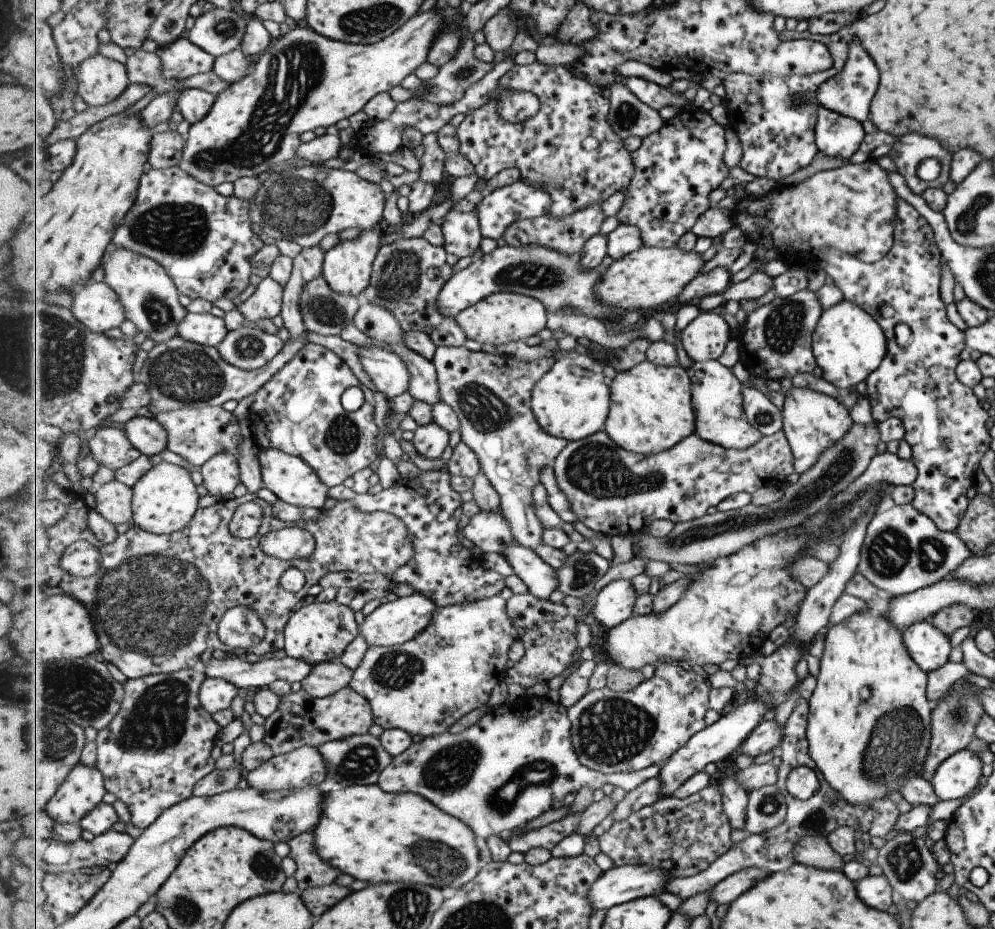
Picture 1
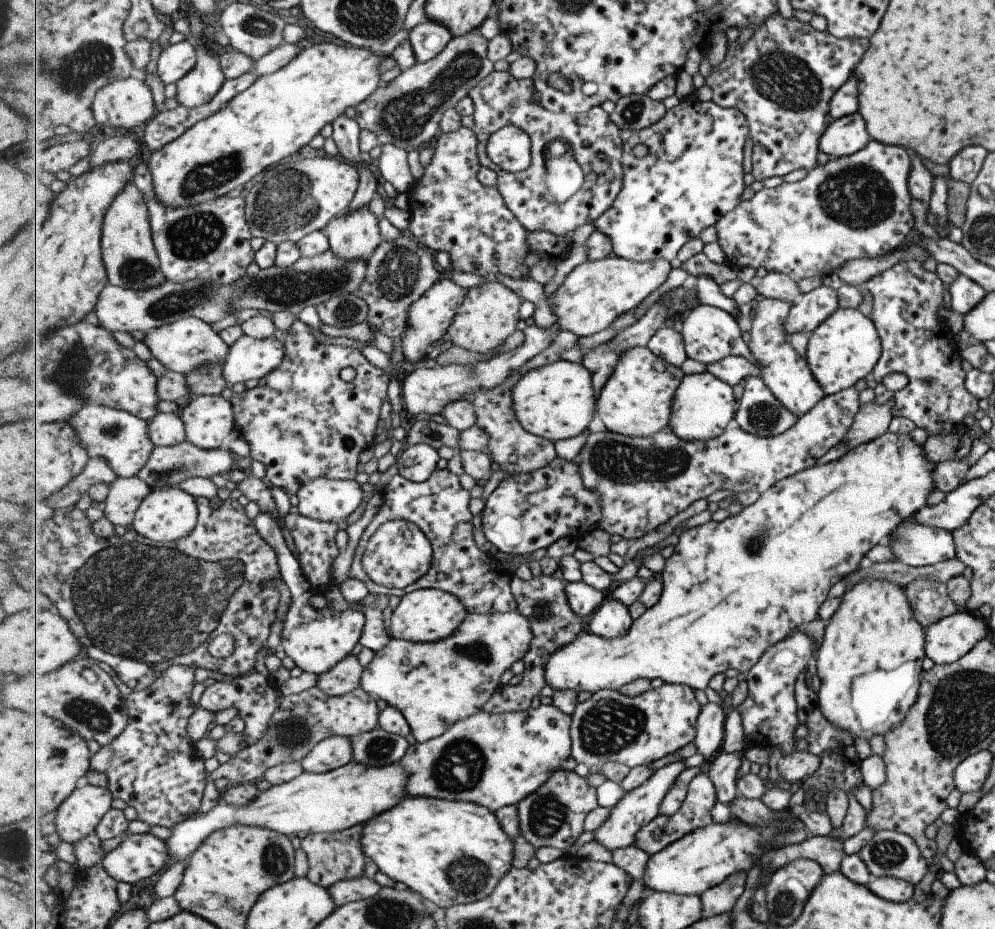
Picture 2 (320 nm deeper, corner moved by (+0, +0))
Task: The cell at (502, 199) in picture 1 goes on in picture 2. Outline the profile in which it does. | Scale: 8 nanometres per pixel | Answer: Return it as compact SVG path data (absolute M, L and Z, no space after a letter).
M459 127L457 130L440 132L435 140L436 151L431 164L421 180L415 180L407 192L409 213L411 214L409 230L415 239L435 252L447 252L450 255L450 271L469 272L493 279L493 274L503 274L515 280L529 278L529 268L525 258L530 252L528 237L530 232L508 207L499 188L483 184L479 177L482 164L478 155L478 138L471 128Z

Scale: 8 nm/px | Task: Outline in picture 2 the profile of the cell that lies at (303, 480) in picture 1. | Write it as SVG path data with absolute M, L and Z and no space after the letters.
M320 478L301 487L297 506L303 516L336 523L349 518L363 504L365 494L355 479Z

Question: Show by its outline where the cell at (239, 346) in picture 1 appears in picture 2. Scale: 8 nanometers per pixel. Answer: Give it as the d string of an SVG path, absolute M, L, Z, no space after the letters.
M244 334L233 346L231 346L228 358L224 364L224 375L230 385L247 382L247 380L261 380L270 372L276 370L284 362L286 344L275 337L268 339L256 339Z

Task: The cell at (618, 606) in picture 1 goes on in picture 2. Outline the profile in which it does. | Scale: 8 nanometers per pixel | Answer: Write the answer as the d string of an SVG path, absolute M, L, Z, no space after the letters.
M610 594L591 618L588 625L590 632L606 639L620 639L627 635L635 622L630 607L611 597Z

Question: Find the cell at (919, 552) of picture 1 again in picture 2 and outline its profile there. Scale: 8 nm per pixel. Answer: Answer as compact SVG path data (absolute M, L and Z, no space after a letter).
M908 519L897 525L889 534L889 540L884 540L883 543L891 549L897 562L910 567L924 567L956 556L949 531L921 526Z

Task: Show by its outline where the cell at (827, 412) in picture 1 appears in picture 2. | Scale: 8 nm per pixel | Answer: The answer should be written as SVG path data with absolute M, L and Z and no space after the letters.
M762 298L755 308L752 322L751 338L748 342L760 368L760 376L772 389L775 396L797 418L807 412L823 399L823 389L812 376L807 361L793 349L793 344L787 340L785 321L789 318L792 304L781 299Z

